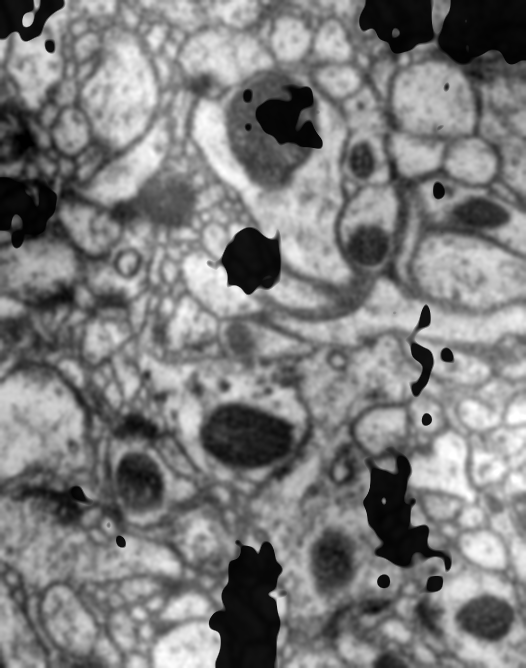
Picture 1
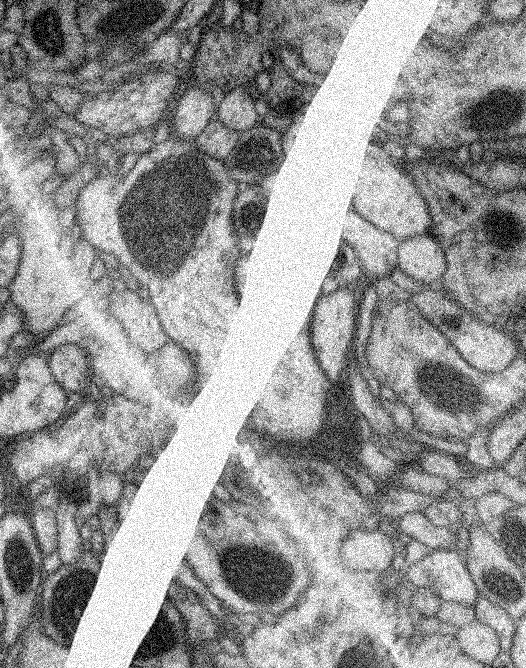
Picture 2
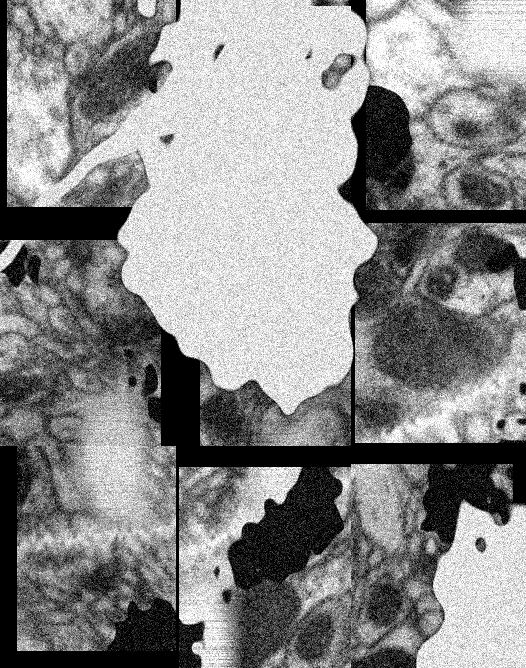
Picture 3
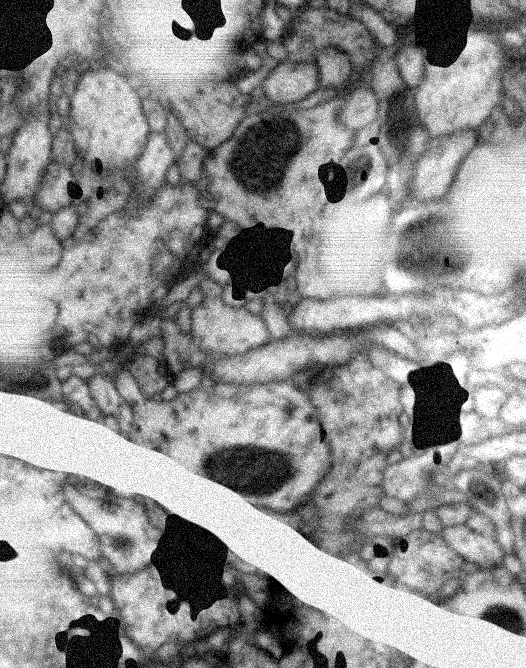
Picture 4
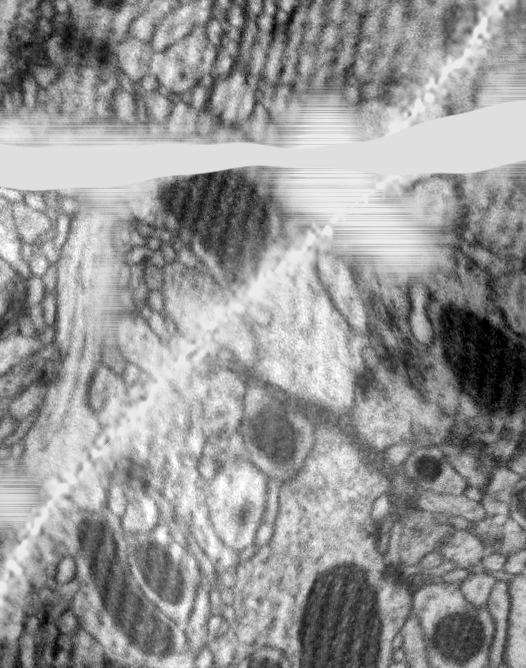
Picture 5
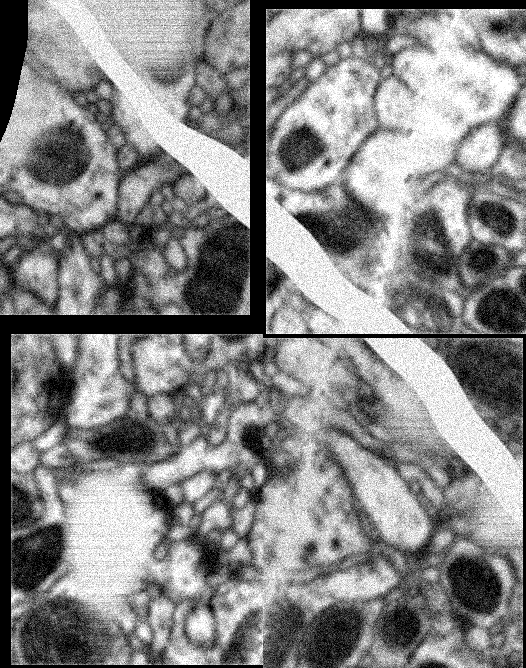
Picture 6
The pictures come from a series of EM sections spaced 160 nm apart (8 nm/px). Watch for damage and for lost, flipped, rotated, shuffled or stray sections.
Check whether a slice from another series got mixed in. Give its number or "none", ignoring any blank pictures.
none

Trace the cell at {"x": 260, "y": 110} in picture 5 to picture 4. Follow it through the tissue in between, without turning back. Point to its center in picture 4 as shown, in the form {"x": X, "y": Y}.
{"x": 361, "y": 109}

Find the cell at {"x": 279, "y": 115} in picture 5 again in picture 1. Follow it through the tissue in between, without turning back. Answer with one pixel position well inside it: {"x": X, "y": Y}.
{"x": 333, "y": 43}

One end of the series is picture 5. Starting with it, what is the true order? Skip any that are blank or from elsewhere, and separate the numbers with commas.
5, 2, 1, 4, 6, 3

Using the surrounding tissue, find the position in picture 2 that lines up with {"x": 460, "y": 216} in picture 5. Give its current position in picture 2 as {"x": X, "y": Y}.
{"x": 432, "y": 273}

